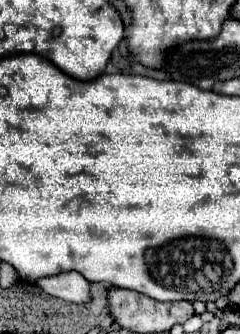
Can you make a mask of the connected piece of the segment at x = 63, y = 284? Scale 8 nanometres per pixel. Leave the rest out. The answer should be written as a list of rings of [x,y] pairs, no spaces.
[[[78,272],[46,276],[46,278],[40,278],[36,284],[50,296],[66,300],[66,302],[86,304],[90,300],[90,282]]]

